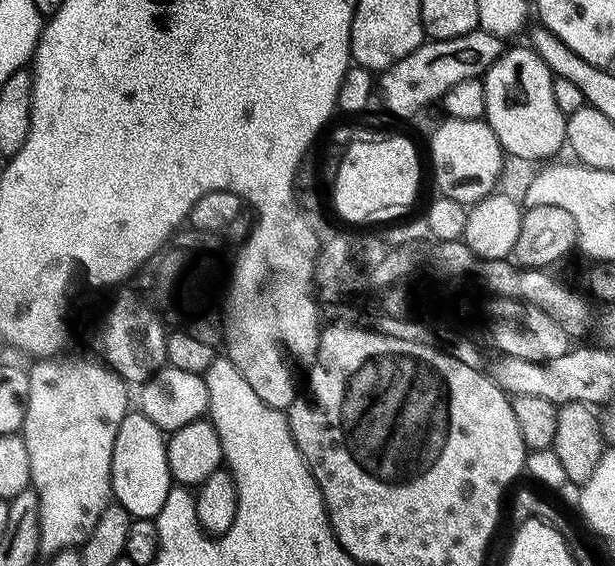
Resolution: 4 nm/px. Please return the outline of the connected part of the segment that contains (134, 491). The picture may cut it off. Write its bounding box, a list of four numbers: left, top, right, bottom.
[111,412,171,519]

